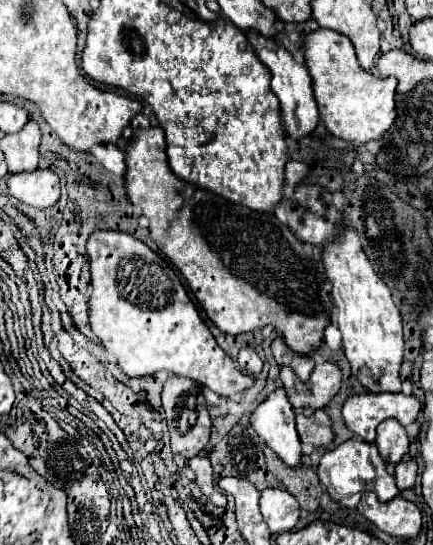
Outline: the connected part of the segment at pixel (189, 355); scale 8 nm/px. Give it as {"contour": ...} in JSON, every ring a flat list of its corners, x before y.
{"contour":[[93,231,87,239,87,255,93,287,91,331,129,377,153,375,163,369,207,385,223,397,241,393,255,383,217,345,171,265,143,241,123,231]]}

